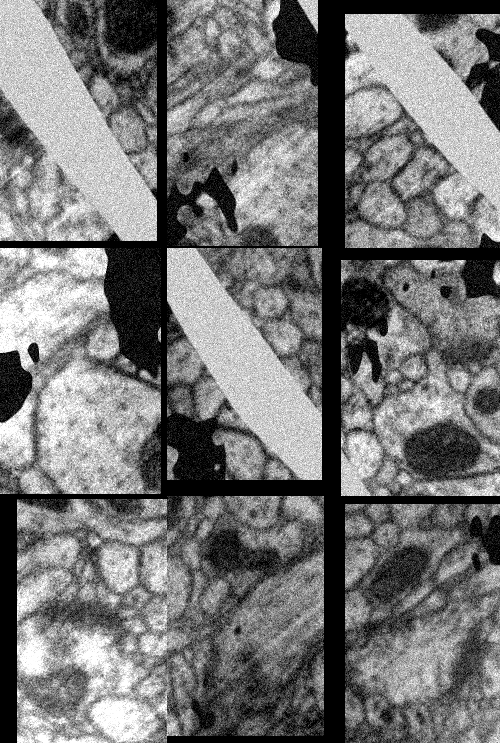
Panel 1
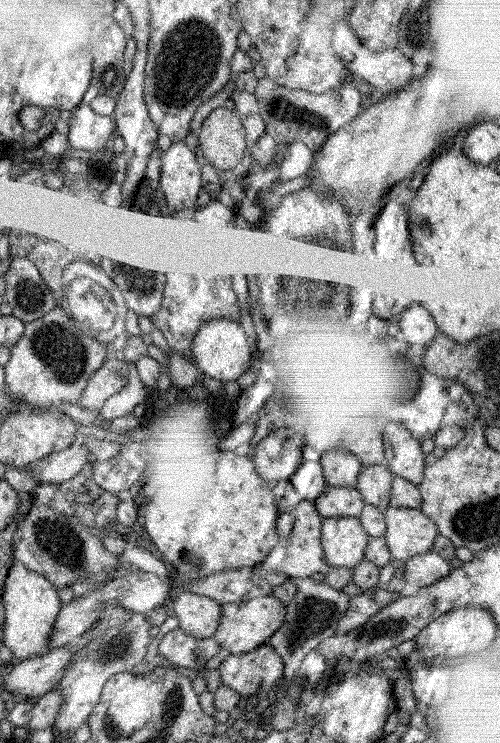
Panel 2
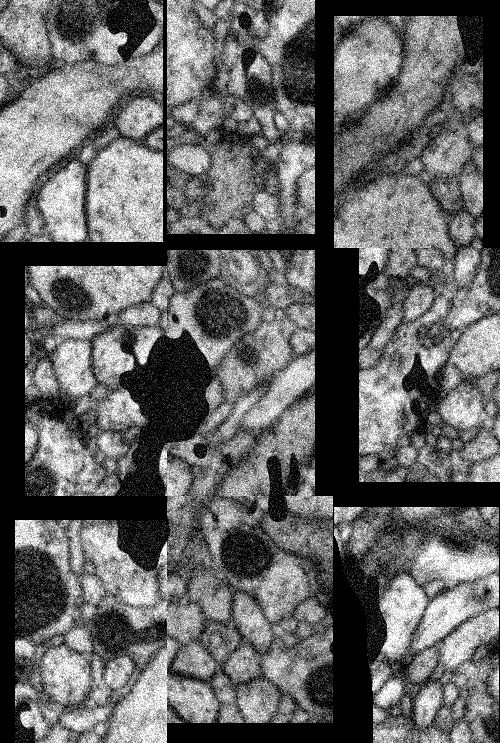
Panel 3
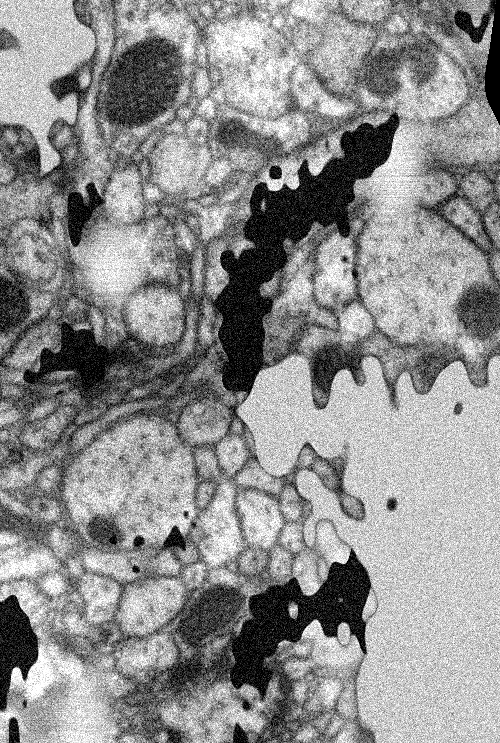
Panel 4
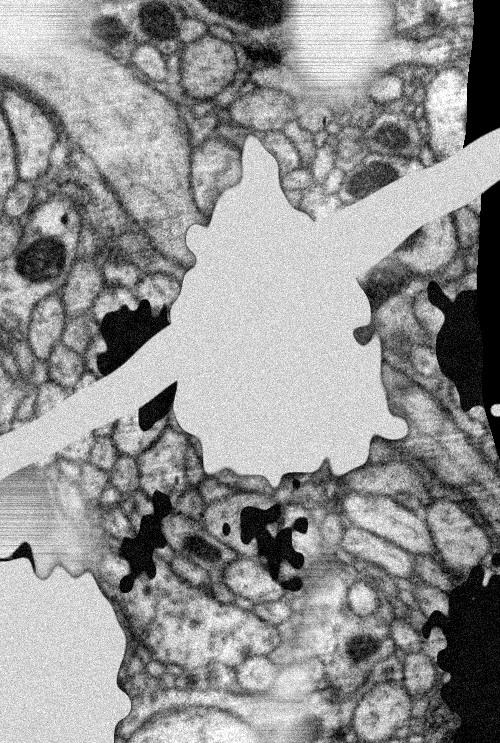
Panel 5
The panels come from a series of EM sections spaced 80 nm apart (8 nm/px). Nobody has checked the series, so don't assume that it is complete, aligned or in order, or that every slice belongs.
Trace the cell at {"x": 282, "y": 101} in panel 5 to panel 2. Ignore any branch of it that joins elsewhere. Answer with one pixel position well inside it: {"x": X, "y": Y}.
{"x": 181, "y": 175}

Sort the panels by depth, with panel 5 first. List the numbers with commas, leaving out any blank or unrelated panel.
5, 3, 1, 4, 2

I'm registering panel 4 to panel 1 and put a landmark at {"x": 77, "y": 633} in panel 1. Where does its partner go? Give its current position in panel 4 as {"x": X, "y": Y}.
{"x": 60, "y": 659}

